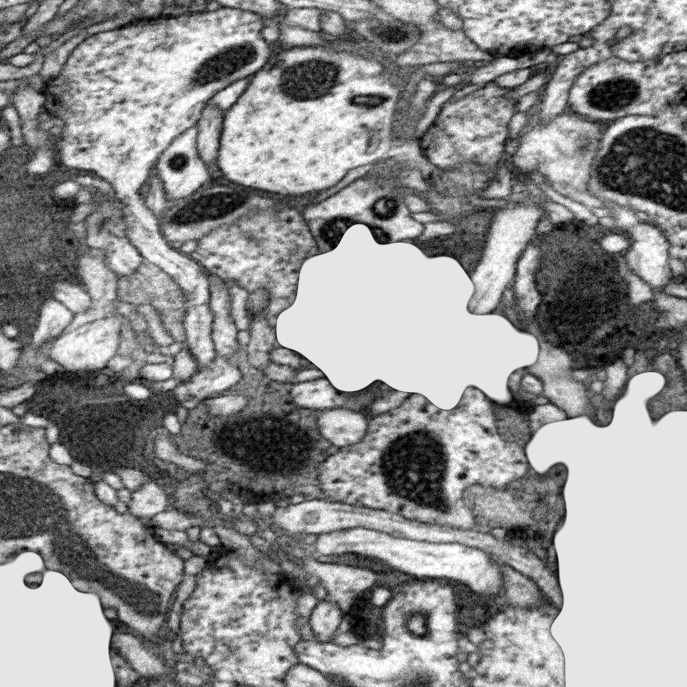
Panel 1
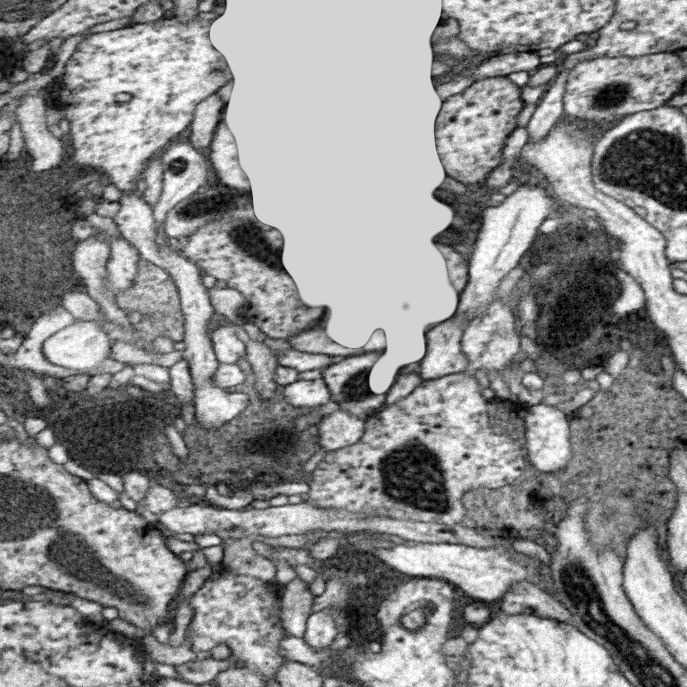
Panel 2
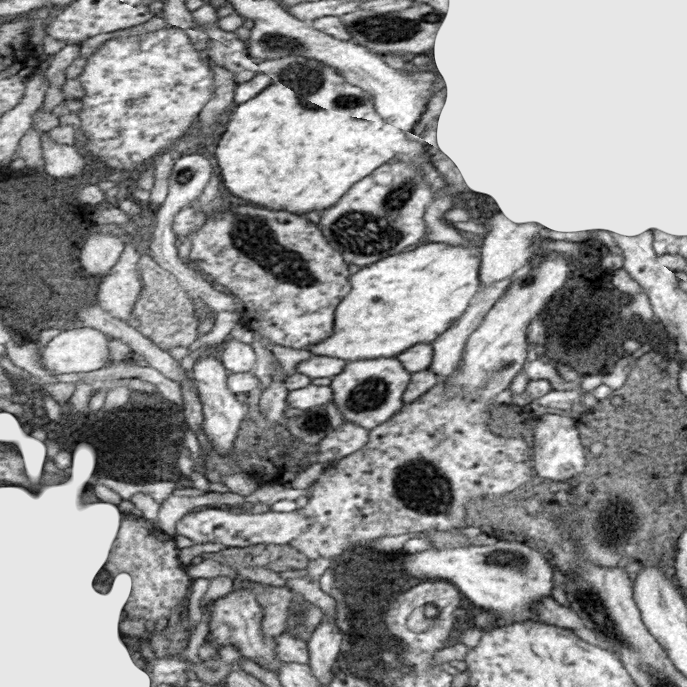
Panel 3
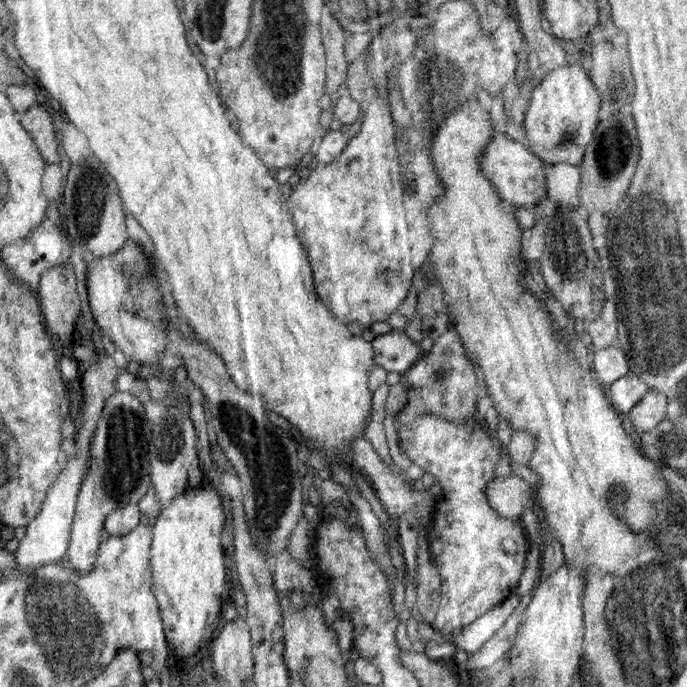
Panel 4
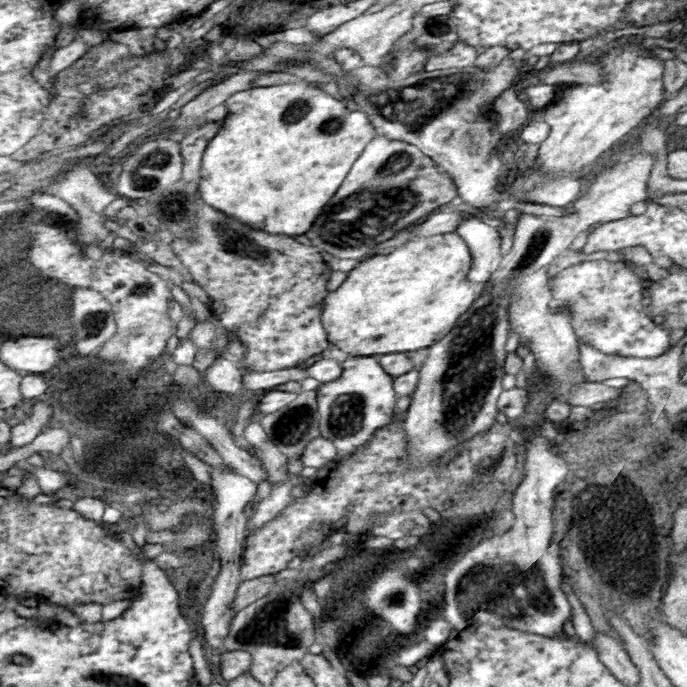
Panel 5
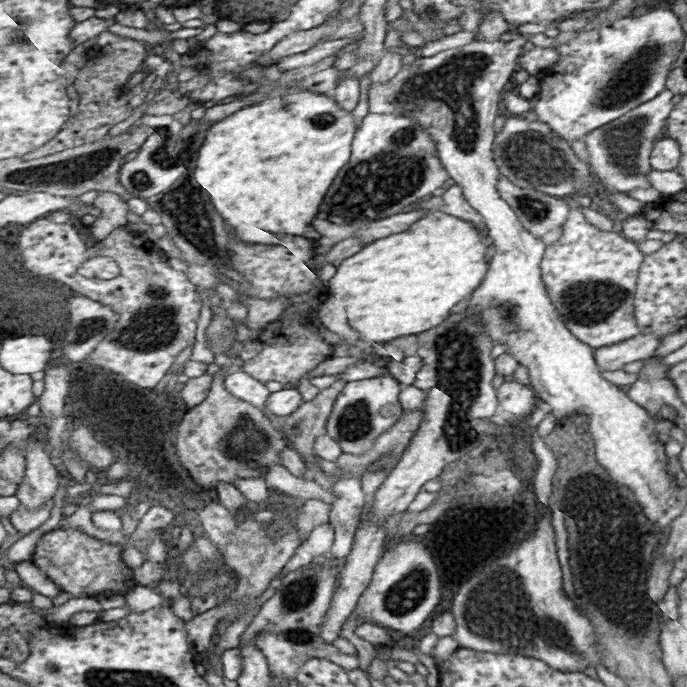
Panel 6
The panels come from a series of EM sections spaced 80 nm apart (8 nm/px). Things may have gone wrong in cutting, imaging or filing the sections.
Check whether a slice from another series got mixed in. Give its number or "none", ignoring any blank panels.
4

